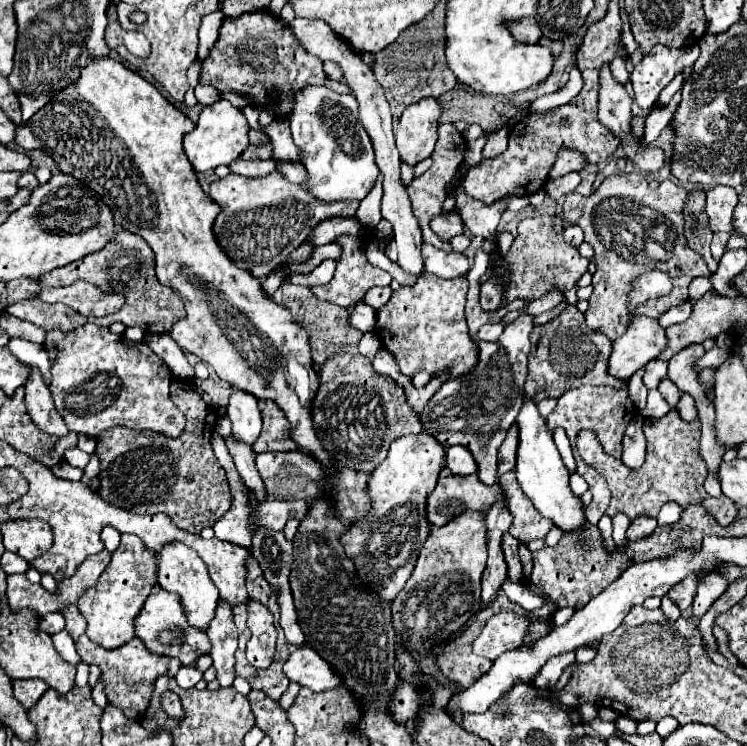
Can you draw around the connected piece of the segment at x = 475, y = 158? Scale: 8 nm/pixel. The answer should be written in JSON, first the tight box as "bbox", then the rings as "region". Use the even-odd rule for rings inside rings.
{"bbox":[466,131,490,169],"region":[[[484,131],[482,137],[478,137],[476,141],[470,141],[468,143],[468,151],[466,151],[466,169],[472,169],[474,165],[478,165],[482,161],[482,149],[486,145],[486,139],[488,139],[490,131]]]}

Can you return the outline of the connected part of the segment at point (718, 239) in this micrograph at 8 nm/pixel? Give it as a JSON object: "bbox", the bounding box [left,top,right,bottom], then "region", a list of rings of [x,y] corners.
{"bbox":[712,233,730,261],"region":[[[714,233],[714,239],[712,239],[712,255],[716,261],[720,261],[720,257],[724,255],[726,251],[726,241],[730,239],[730,233]]]}

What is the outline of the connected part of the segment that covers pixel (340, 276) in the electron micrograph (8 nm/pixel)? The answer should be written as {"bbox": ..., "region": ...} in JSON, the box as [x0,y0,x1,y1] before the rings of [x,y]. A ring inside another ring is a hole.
{"bbox":[310,227,392,309],"region":[[[362,227],[360,233],[356,235],[346,235],[346,237],[338,237],[338,243],[342,247],[342,255],[336,259],[336,273],[334,277],[330,279],[330,283],[326,285],[316,285],[316,287],[310,287],[310,291],[322,299],[322,301],[328,301],[328,303],[334,303],[338,307],[344,307],[344,309],[352,309],[358,301],[362,301],[362,297],[366,295],[366,291],[370,287],[374,286],[389,286],[392,277],[386,271],[370,265],[368,259],[366,259],[366,243],[372,239],[372,231]]]}

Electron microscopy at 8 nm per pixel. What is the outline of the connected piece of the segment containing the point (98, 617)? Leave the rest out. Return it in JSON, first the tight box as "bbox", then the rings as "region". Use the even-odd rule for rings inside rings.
{"bbox":[78,535,156,649],"region":[[[122,535],[118,549],[112,553],[110,565],[98,579],[98,585],[94,585],[94,589],[88,589],[82,595],[82,601],[78,601],[78,609],[88,621],[86,635],[106,649],[116,649],[128,643],[134,637],[134,619],[140,613],[152,587],[156,585],[156,577],[156,555],[150,553],[150,549],[146,549],[140,537]]]}

